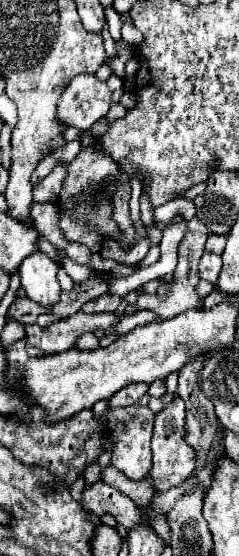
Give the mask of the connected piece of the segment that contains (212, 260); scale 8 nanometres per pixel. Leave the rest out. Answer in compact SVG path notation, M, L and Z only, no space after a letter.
M205 252L199 262L199 276L203 280L209 280L211 284L215 284L219 274L221 274L221 256L213 254L213 252Z

